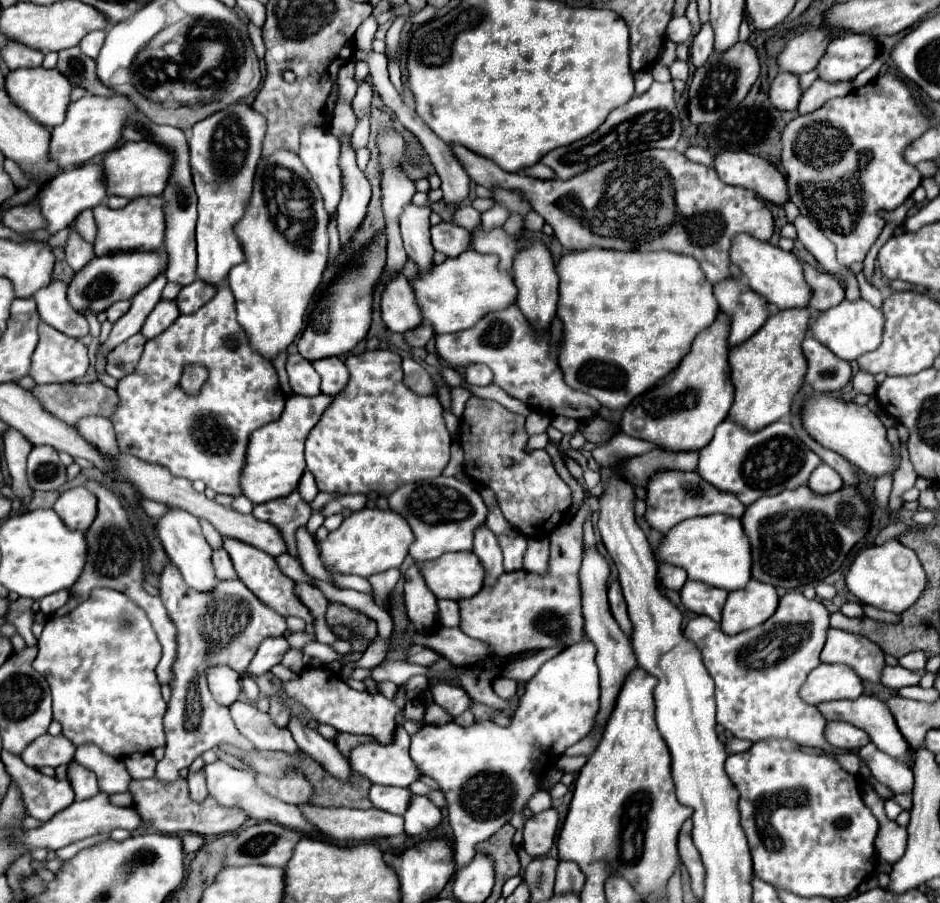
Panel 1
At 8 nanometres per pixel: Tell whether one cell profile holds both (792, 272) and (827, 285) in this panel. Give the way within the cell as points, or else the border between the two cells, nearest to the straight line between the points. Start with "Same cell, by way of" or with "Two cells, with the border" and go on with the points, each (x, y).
Two cells, with the border (800, 258), (805, 280), (812, 292), (809, 307)

